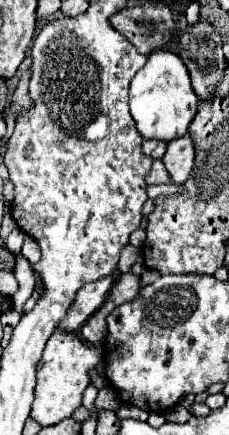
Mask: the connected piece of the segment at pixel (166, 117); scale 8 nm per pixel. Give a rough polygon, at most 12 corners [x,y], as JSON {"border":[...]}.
{"border":[[149,54],[129,110],[145,140],[185,136],[199,98],[177,54]]}

